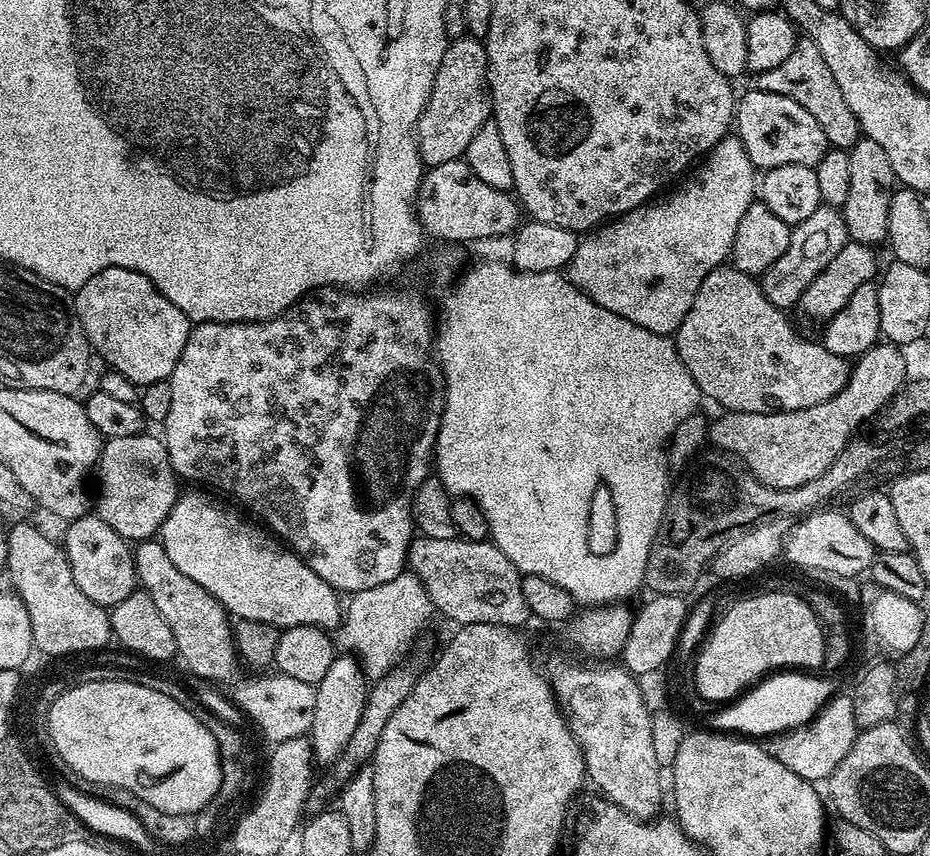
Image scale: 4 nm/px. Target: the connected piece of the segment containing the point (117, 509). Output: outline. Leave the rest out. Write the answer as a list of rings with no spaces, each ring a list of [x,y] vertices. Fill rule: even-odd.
[[[141,434],[130,438],[107,438],[103,441],[98,461],[98,476],[100,472],[100,489],[94,492],[94,512],[111,526],[118,530],[123,540],[139,542],[151,540],[159,533],[160,527],[166,522],[170,510],[174,510],[176,497],[182,488],[172,465],[168,463],[168,451],[159,435]]]

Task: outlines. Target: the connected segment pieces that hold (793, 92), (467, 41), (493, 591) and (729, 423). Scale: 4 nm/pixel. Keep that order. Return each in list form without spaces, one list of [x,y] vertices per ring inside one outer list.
[[[797,39],[794,50],[790,50],[782,66],[774,66],[774,70],[759,73],[755,79],[754,88],[757,92],[786,94],[786,98],[794,98],[794,102],[804,107],[817,120],[818,126],[822,126],[822,134],[826,134],[831,147],[847,150],[862,139],[858,118],[854,118],[850,106],[846,106],[842,90],[838,90],[838,82],[834,82],[834,74],[830,74],[830,66],[826,66],[822,53],[812,40]]]
[[[465,36],[449,43],[442,63],[434,78],[427,106],[416,123],[416,145],[420,151],[420,161],[428,168],[442,166],[442,162],[450,162],[463,157],[465,150],[470,146],[474,134],[482,130],[484,124],[489,123],[492,113],[491,92],[488,89],[488,55],[481,39]]]
[[[417,535],[408,545],[407,567],[421,580],[433,609],[453,620],[453,625],[497,624],[519,629],[524,626],[520,624],[530,620],[526,598],[522,595],[522,573],[487,539],[447,541]]]
[[[877,342],[873,348],[855,357],[848,373],[846,386],[842,386],[838,394],[834,394],[832,398],[826,398],[826,402],[818,406],[806,406],[806,410],[790,410],[789,412],[721,411],[719,413],[721,416],[709,423],[709,441],[719,451],[736,457],[747,471],[753,472],[766,486],[771,488],[802,486],[818,478],[818,474],[822,474],[822,470],[826,470],[826,466],[830,466],[830,462],[834,462],[838,454],[842,454],[842,450],[851,442],[852,437],[875,418],[885,404],[893,400],[896,393],[904,387],[910,373],[908,373],[908,364],[900,352],[903,351],[897,345]]]

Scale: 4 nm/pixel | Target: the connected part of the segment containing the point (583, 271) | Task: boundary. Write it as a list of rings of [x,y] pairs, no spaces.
[[[735,134],[717,142],[688,178],[673,196],[641,204],[581,235],[566,265],[568,279],[578,291],[598,302],[598,306],[606,306],[606,310],[614,310],[614,314],[663,336],[672,336],[682,326],[682,318],[686,318],[686,310],[690,310],[702,278],[729,259],[738,222],[742,222],[742,214],[746,214],[758,196],[757,169],[752,167],[740,137]]]

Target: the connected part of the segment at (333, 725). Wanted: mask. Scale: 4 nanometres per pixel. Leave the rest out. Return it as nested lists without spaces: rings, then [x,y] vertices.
[[[338,654],[334,662],[330,662],[330,670],[326,670],[320,684],[315,685],[317,698],[315,699],[314,720],[310,731],[312,759],[317,765],[331,766],[340,755],[343,754],[350,738],[354,735],[354,729],[362,718],[362,710],[368,701],[368,689],[370,680],[361,668],[360,661],[352,654]]]

